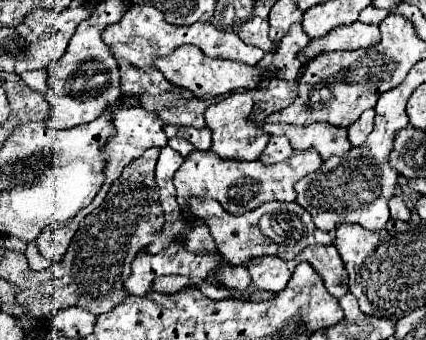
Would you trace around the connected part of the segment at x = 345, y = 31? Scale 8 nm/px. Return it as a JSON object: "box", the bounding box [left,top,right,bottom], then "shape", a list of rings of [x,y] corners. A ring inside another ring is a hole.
{"box":[298,22,380,64],"shape":[[[354,22],[348,26],[336,26],[328,36],[310,40],[310,44],[298,54],[298,60],[304,64],[312,56],[320,52],[332,52],[332,50],[358,50],[358,48],[368,48],[380,42],[380,30],[376,24],[364,24],[364,22]]]}

